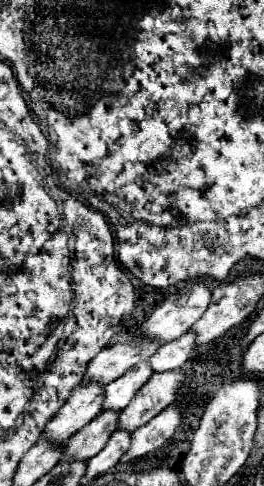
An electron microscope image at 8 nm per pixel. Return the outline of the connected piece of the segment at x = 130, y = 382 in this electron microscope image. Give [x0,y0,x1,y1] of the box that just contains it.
[102,362,152,412]

